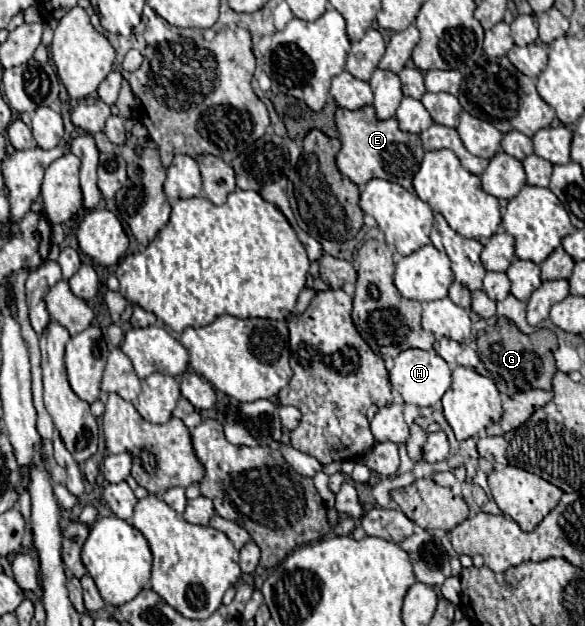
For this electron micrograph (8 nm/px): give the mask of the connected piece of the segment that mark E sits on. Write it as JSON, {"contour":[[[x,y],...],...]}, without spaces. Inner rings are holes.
{"contour":[[[363,106],[359,110],[339,108],[335,112],[335,122],[339,128],[339,138],[343,142],[337,154],[337,168],[357,186],[365,186],[373,178],[383,178],[413,190],[411,180],[417,174],[423,160],[423,146],[419,134],[401,132],[395,118],[377,120],[373,106]]]}

